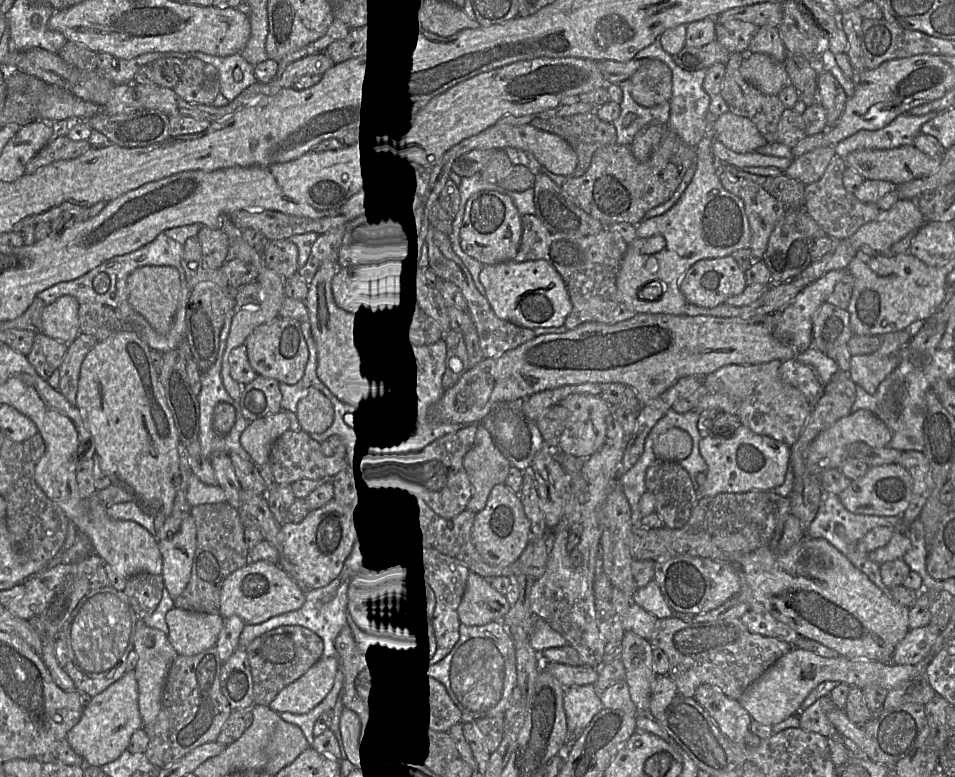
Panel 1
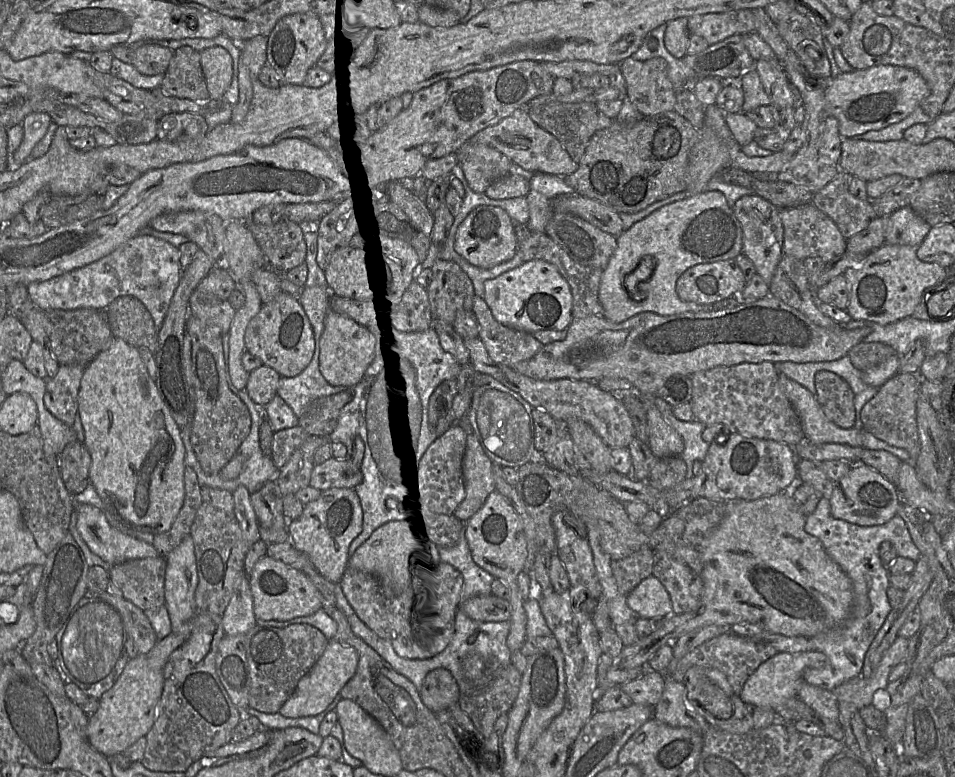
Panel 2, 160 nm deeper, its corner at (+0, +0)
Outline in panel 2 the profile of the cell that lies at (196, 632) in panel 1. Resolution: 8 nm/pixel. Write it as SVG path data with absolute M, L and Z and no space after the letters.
M170 633L145 654L129 659L115 684L99 699L97 711L89 718L86 729L90 745L105 757L111 757L145 737L152 728L163 693L164 667L172 652L187 641L186 637Z

